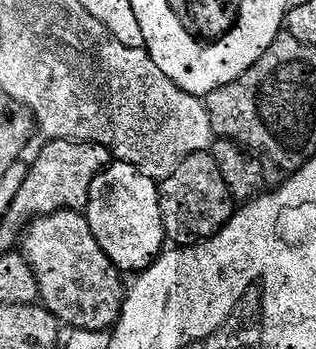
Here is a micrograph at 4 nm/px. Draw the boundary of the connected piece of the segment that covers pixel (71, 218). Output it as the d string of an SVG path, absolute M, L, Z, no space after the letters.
M58 211L34 220L26 228L21 239L21 253L29 261L39 285L39 297L42 306L55 314L60 324L76 331L107 331L119 322L125 298L124 276L115 268L113 261L105 257L105 249L97 245L93 229L89 229L86 214L78 211Z

